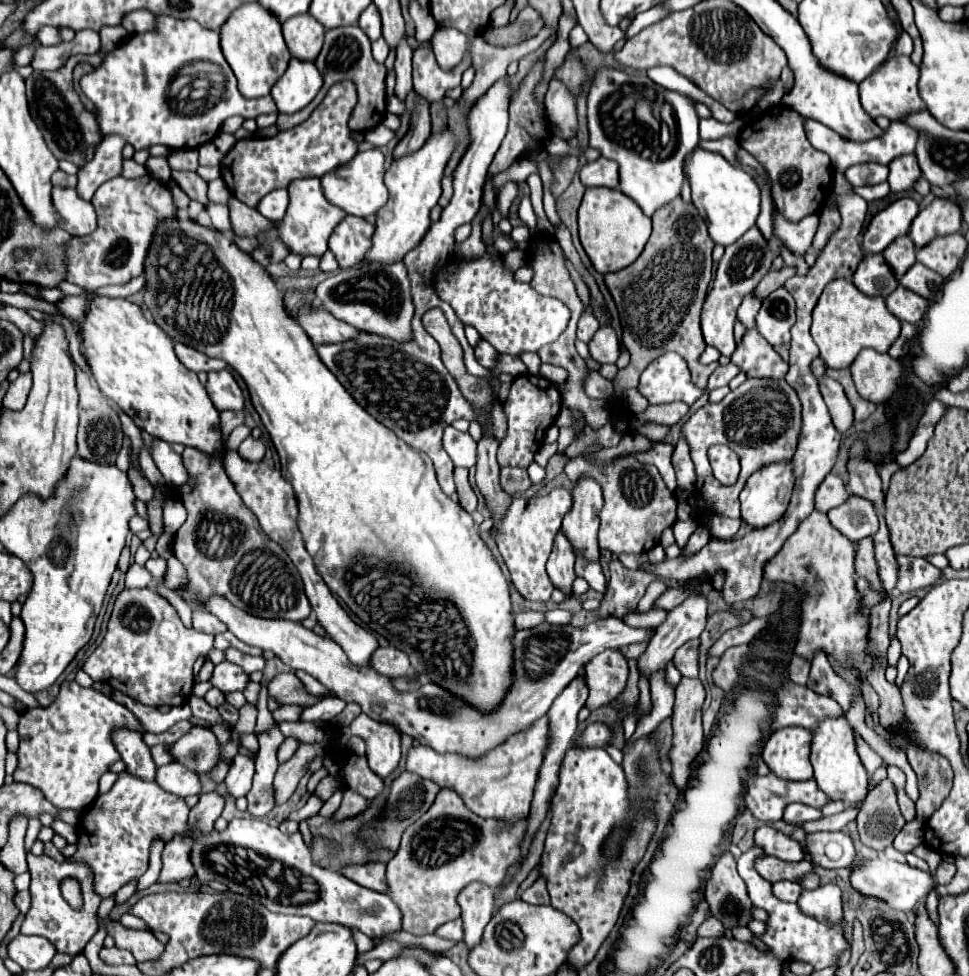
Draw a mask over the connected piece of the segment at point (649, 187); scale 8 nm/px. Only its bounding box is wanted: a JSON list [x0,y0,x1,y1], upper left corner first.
[588,67,700,217]

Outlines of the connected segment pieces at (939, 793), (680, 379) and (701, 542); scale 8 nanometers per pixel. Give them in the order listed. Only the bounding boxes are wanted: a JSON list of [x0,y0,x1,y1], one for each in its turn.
[[908,747,952,821],[638,351,704,405],[686,526,710,555]]

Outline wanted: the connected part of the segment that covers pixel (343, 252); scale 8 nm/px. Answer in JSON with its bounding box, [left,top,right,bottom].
[328,215,374,269]

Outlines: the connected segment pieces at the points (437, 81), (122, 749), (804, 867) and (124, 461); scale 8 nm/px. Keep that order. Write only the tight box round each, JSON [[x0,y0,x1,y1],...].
[[412,49,470,103],[112,727,156,779],[754,855,812,883],[116,437,132,472]]

